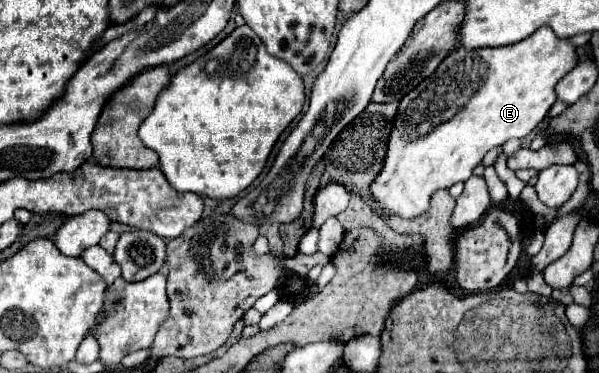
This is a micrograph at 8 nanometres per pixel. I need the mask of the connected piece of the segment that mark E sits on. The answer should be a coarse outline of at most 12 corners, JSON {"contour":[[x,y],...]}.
{"contour":[[537,29],[455,49],[399,101],[383,213],[415,219],[531,133],[577,63]]}

